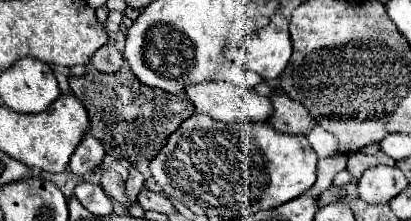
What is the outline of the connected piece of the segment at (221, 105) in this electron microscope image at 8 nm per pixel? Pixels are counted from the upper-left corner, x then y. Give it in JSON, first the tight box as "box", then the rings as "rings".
{"box":[186,81,272,123],"rings":[[[208,81],[186,87],[186,95],[196,107],[196,113],[204,113],[216,121],[238,121],[238,123],[266,123],[272,115],[272,101],[270,97],[258,95],[254,89],[234,87],[226,81]]]}

